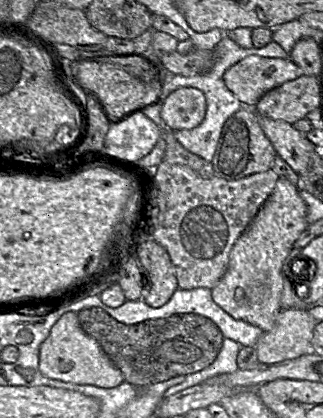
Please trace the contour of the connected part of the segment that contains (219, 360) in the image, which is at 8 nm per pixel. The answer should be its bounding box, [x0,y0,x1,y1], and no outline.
[182,337,240,389]

